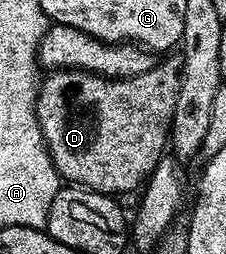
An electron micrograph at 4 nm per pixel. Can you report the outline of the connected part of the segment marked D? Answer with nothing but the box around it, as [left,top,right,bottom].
[36,54,182,194]

